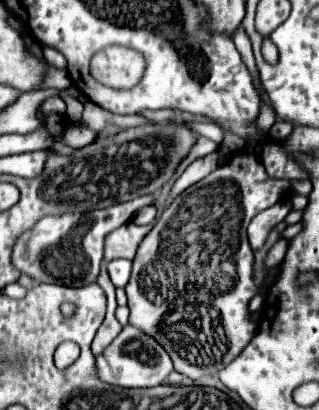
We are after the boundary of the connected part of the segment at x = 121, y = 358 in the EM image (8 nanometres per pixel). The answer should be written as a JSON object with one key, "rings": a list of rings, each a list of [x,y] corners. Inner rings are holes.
{"rings":[[[125,326],[121,334],[115,338],[115,344],[109,344],[105,352],[95,356],[95,372],[99,380],[107,384],[121,386],[121,388],[151,388],[159,386],[167,380],[169,372],[173,370],[173,362],[169,354],[157,344],[151,336],[143,334],[133,326]]]}

